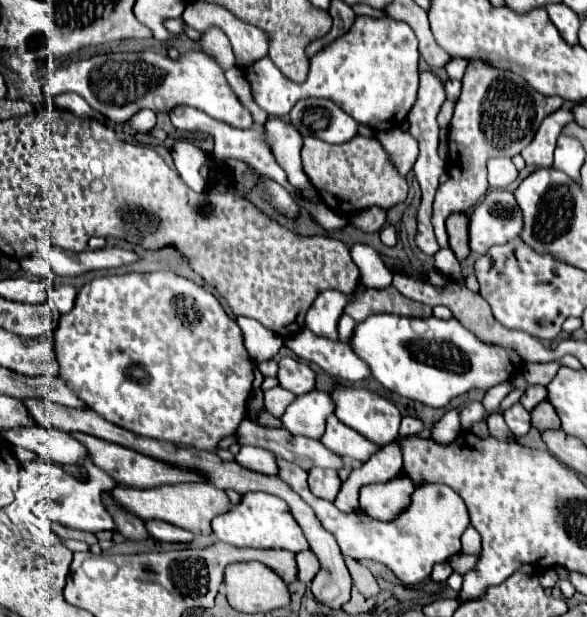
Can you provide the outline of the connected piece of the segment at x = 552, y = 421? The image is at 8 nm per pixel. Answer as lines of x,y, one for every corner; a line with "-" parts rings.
544,399
542,403
538,403
532,409
532,425
542,431
544,427
560,427
560,419
556,409
552,407
552,403
548,399

